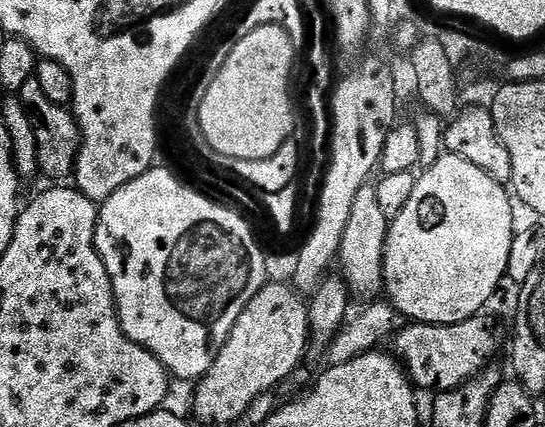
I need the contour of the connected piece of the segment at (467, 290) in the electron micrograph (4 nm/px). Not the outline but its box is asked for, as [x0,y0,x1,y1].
[383,153,517,323]

